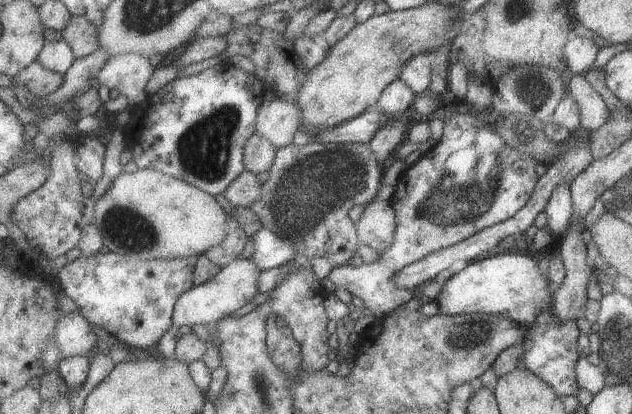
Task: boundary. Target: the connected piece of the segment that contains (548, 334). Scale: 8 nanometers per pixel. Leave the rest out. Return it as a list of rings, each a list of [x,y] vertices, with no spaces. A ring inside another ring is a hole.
[[[501,253],[469,263],[451,275],[438,291],[434,303],[440,314],[502,315],[520,327],[526,327],[528,333],[522,340],[524,351],[521,366],[537,375],[559,398],[575,396],[578,391],[575,363],[579,358],[577,347],[580,333],[575,321],[560,323],[550,313],[552,290],[549,280],[538,271],[531,253]]]

